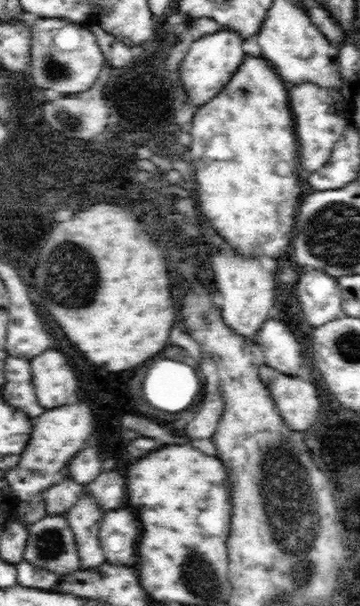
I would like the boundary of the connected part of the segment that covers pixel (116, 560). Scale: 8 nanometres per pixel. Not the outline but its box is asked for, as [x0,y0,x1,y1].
[98,510,138,564]

